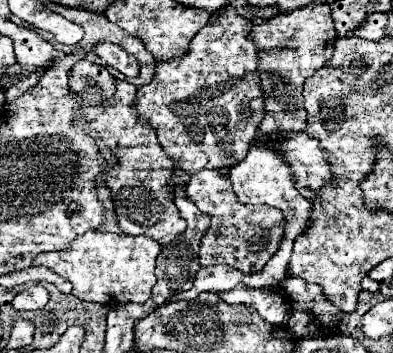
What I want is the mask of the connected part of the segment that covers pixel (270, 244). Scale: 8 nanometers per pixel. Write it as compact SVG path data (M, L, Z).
M203 170L193 174L187 194L201 212L211 216L211 226L199 248L201 266L231 266L243 274L253 274L259 272L277 252L285 224L281 210L273 206L243 206L237 202L229 178L221 176L219 170Z

